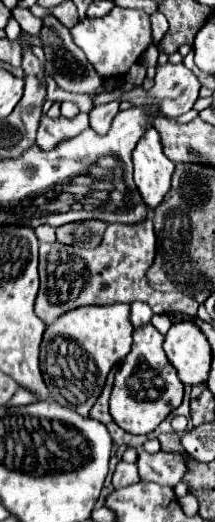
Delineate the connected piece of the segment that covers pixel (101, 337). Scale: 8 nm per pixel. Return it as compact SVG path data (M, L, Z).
M128 304L74 308L62 314L56 324L46 326L40 346L40 370L50 396L60 406L74 408L78 414L88 416L104 388L110 368L130 352L132 332Z

